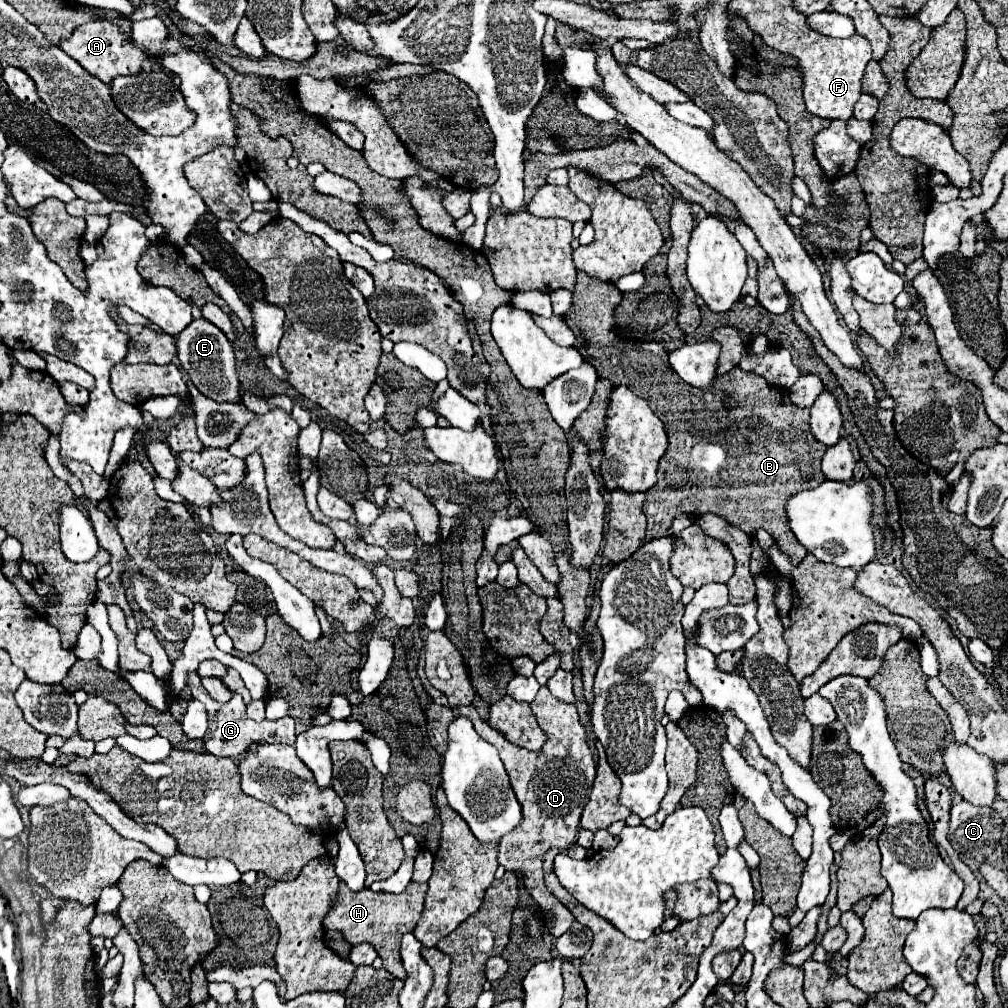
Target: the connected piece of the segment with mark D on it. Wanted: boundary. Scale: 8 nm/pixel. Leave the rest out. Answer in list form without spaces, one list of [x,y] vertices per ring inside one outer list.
[[[541,687],[535,701],[531,703],[531,709],[543,727],[543,731],[549,735],[547,745],[539,751],[527,751],[521,747],[511,745],[505,741],[503,735],[499,735],[495,729],[491,729],[477,713],[473,705],[457,707],[457,713],[463,717],[469,717],[473,721],[475,731],[489,743],[493,743],[501,755],[501,761],[509,773],[511,787],[517,795],[517,801],[523,807],[523,821],[519,829],[513,829],[499,841],[499,865],[503,865],[507,871],[523,871],[525,873],[525,885],[529,887],[531,897],[539,905],[541,913],[545,915],[549,931],[559,937],[571,929],[575,917],[563,905],[545,885],[545,871],[543,871],[543,857],[549,849],[567,851],[577,841],[579,833],[579,821],[581,813],[589,801],[589,791],[595,781],[595,761],[587,745],[585,727],[579,721],[577,707],[573,703],[563,703],[551,695],[547,687]]]

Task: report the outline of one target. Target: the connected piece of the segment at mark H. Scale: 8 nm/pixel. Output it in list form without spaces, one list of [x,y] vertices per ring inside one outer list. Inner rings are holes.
[[[409,883],[403,893],[375,893],[371,889],[363,889],[359,893],[347,889],[347,885],[339,887],[339,897],[335,901],[335,909],[327,915],[327,921],[323,923],[325,929],[331,931],[341,931],[345,939],[351,945],[359,943],[371,943],[379,957],[383,959],[383,969],[391,971],[397,979],[407,979],[407,973],[403,969],[401,961],[401,937],[409,931],[415,929],[417,921],[421,919],[423,905],[425,905],[425,893],[427,893],[427,883]]]

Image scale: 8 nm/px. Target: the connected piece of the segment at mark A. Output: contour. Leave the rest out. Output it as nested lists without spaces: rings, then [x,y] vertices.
[[[91,21],[85,25],[75,27],[69,39],[59,41],[59,49],[63,49],[69,57],[73,57],[83,69],[87,69],[91,75],[99,77],[103,83],[111,83],[119,75],[135,75],[143,71],[143,63],[149,59],[147,53],[129,41],[125,41],[121,29],[113,23],[105,21]]]

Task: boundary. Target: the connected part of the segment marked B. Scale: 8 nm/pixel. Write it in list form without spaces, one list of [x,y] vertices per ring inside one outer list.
[[[579,271],[577,285],[573,291],[573,305],[565,313],[565,321],[571,327],[571,331],[577,335],[575,349],[579,349],[585,361],[595,365],[599,377],[605,377],[615,385],[625,385],[633,393],[643,397],[651,405],[655,415],[665,423],[665,429],[669,433],[669,447],[667,447],[667,453],[663,455],[663,461],[659,461],[659,471],[657,471],[659,485],[647,491],[647,501],[645,501],[647,531],[641,543],[649,543],[651,539],[669,535],[671,523],[679,513],[687,513],[695,517],[703,513],[713,513],[723,517],[731,527],[739,527],[749,537],[753,537],[757,529],[765,529],[767,533],[773,535],[777,545],[781,545],[781,549],[793,561],[801,561],[807,555],[807,549],[797,541],[795,533],[791,531],[785,505],[795,493],[803,489],[813,489],[827,479],[821,471],[821,459],[825,455],[825,449],[823,449],[823,443],[819,443],[811,433],[809,409],[795,405],[791,401],[789,389],[769,387],[761,375],[757,375],[755,371],[745,371],[739,365],[735,365],[729,373],[721,375],[719,379],[719,387],[731,389],[731,393],[739,397],[739,405],[735,405],[735,409],[723,409],[723,405],[713,409],[711,403],[719,403],[719,397],[715,397],[711,389],[703,391],[687,385],[671,369],[667,359],[669,351],[665,351],[661,341],[637,341],[637,339],[625,337],[617,329],[615,307],[619,305],[621,297],[623,293],[615,285],[603,283]]]

